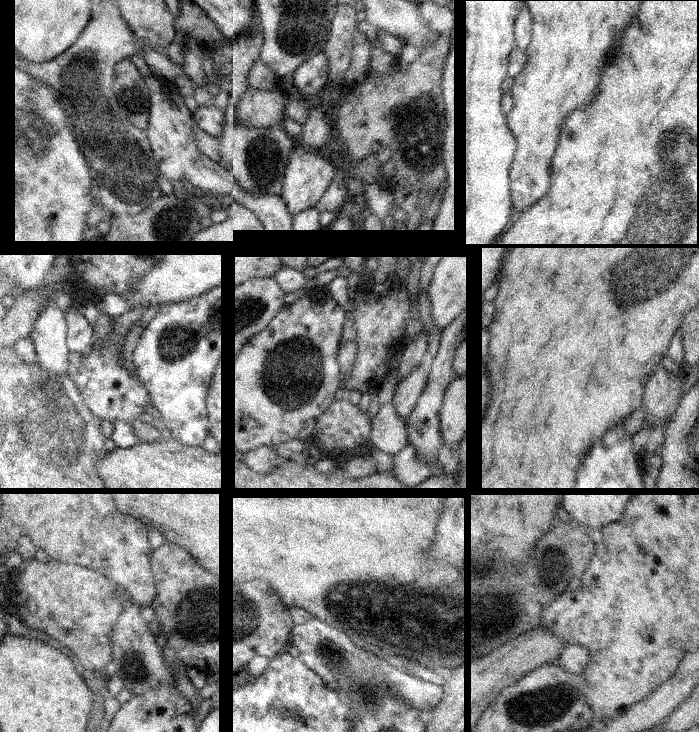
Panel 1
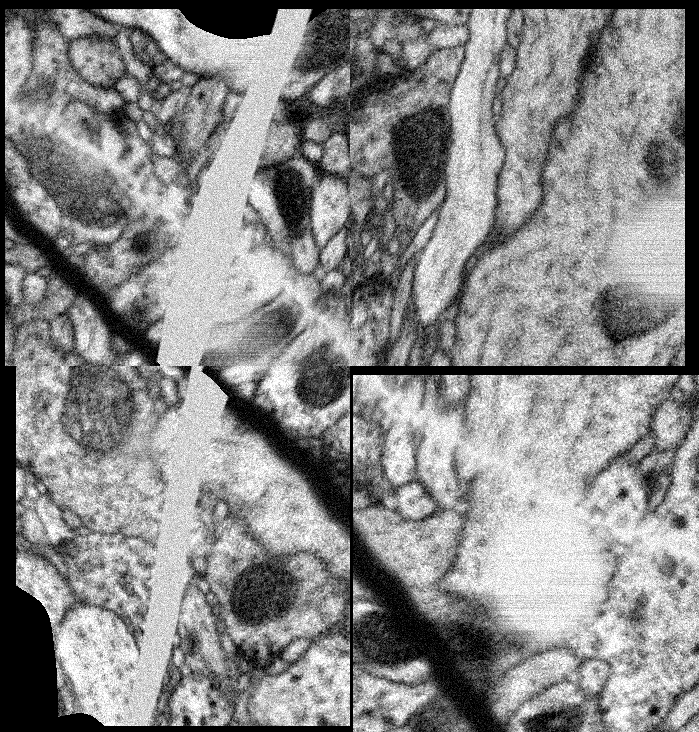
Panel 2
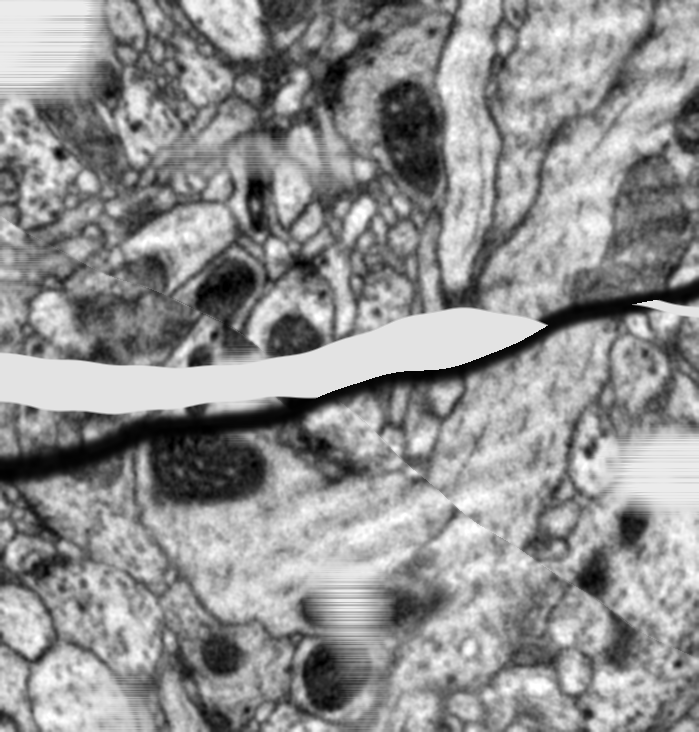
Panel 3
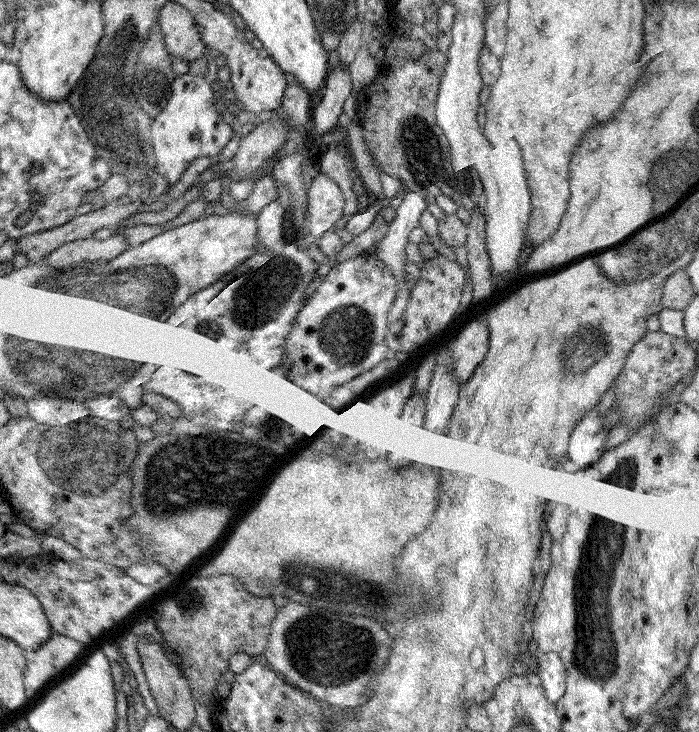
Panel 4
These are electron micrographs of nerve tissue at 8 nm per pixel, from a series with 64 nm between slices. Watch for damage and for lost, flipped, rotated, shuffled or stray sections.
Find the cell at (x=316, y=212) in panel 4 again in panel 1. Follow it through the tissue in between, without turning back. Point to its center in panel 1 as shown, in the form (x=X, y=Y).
(x=308, y=175)

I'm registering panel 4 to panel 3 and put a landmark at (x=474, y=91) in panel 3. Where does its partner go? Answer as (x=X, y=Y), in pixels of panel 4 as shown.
(x=470, y=122)

